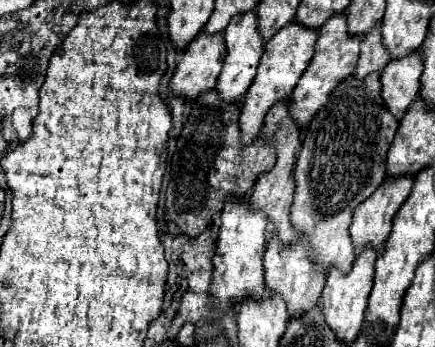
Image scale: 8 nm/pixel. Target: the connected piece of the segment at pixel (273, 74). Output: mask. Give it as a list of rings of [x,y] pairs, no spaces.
[[[290,21],[288,25],[284,25],[284,29],[280,29],[266,45],[264,45],[264,55],[260,59],[258,65],[258,73],[250,85],[250,89],[244,95],[244,103],[242,103],[242,115],[240,115],[240,129],[242,129],[242,143],[250,145],[252,137],[256,137],[260,133],[260,127],[264,123],[264,117],[268,113],[268,109],[280,101],[280,99],[288,99],[292,89],[296,87],[302,71],[306,69],[306,65],[310,63],[312,55],[314,55],[314,45],[318,41],[318,29],[300,25],[298,21]]]

